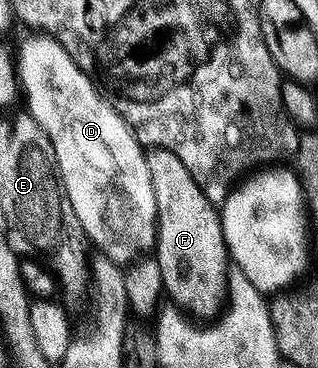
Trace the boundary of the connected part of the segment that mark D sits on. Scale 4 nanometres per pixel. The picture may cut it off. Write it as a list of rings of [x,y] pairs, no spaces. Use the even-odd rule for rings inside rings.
[[[38,31],[26,35],[28,37],[19,45],[17,68],[21,97],[27,100],[26,112],[39,124],[41,131],[49,135],[49,143],[53,143],[60,182],[90,244],[94,248],[96,245],[99,248],[96,250],[110,261],[130,263],[155,244],[157,199],[153,179],[149,179],[144,146],[139,144],[129,121],[127,125],[126,119],[106,101],[108,98],[100,92],[95,82],[83,74],[77,63],[73,63],[61,43]]]

